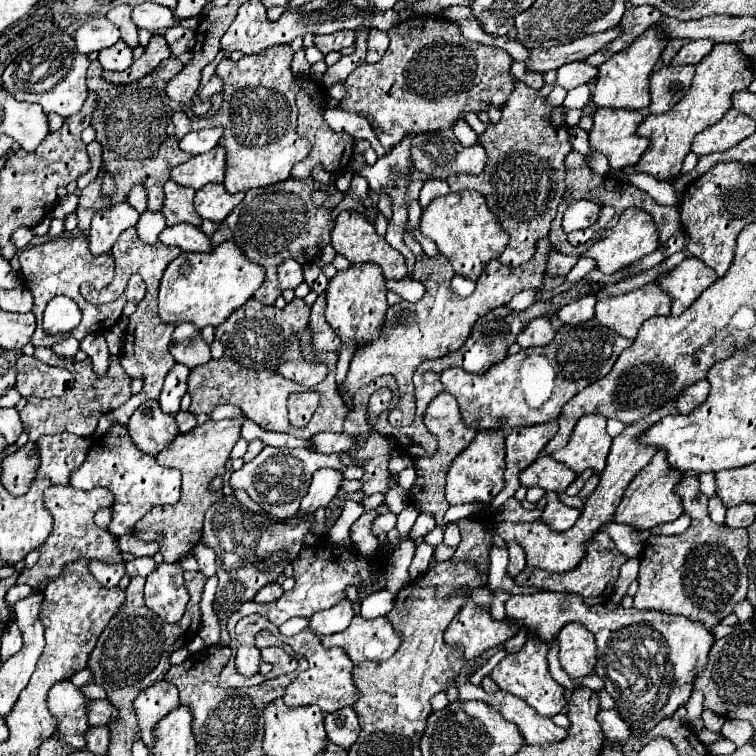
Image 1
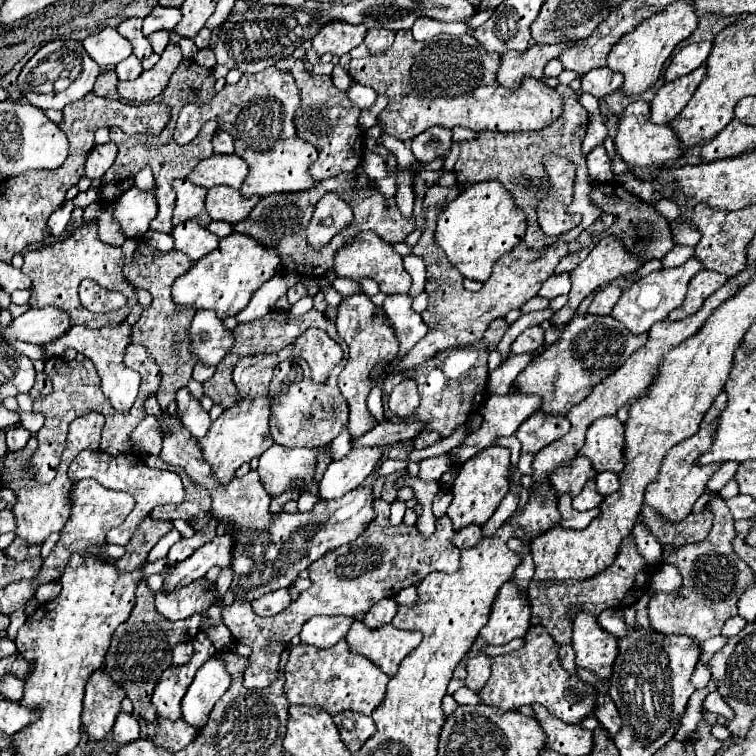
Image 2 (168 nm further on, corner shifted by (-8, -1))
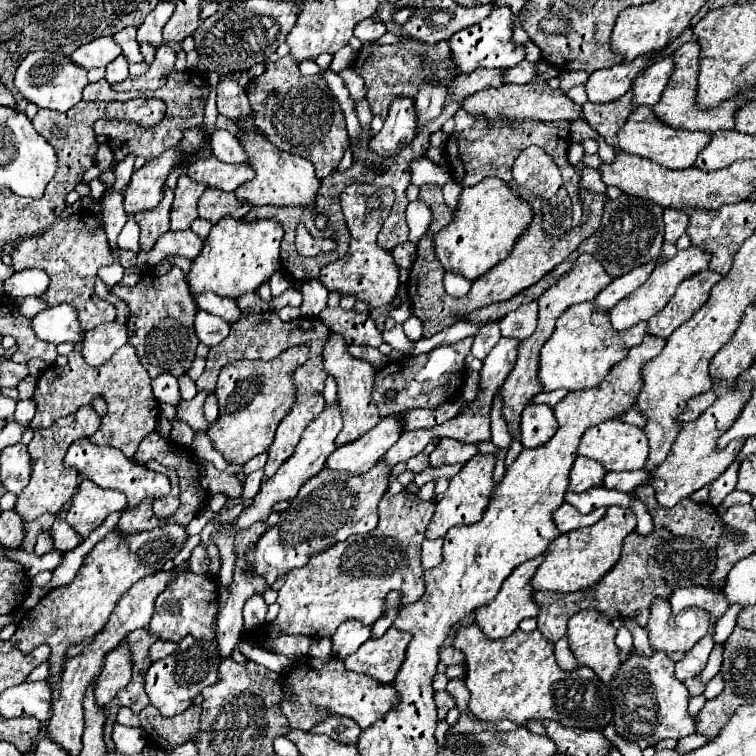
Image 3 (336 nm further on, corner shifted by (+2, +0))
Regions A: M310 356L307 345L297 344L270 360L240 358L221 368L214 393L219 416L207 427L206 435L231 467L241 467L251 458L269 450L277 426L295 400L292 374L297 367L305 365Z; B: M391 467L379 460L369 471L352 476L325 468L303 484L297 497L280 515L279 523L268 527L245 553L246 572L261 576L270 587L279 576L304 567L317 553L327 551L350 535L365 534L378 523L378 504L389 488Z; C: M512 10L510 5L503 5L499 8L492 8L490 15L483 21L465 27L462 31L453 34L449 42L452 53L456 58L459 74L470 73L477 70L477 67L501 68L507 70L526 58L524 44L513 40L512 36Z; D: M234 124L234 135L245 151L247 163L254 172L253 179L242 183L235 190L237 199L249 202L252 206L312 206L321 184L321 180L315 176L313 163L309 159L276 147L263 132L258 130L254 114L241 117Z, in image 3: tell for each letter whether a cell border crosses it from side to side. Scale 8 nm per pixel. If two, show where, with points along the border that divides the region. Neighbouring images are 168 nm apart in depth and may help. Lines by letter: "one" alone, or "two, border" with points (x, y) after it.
A: one
B: one
C: one
D: one

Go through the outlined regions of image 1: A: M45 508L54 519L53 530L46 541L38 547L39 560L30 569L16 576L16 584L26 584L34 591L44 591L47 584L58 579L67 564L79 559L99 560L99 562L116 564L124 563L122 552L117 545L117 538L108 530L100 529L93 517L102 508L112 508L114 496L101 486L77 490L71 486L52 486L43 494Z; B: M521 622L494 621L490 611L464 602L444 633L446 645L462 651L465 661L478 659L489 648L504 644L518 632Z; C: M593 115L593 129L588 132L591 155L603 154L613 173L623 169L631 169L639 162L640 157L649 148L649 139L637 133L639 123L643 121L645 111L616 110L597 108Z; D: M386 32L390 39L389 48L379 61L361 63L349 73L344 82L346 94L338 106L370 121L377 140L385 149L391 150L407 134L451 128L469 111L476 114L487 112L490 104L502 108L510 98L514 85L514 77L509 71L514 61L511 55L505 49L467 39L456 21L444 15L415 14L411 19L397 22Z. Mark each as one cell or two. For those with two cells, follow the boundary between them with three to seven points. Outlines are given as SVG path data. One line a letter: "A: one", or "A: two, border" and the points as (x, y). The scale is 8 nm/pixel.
A: one
B: one
C: one
D: one

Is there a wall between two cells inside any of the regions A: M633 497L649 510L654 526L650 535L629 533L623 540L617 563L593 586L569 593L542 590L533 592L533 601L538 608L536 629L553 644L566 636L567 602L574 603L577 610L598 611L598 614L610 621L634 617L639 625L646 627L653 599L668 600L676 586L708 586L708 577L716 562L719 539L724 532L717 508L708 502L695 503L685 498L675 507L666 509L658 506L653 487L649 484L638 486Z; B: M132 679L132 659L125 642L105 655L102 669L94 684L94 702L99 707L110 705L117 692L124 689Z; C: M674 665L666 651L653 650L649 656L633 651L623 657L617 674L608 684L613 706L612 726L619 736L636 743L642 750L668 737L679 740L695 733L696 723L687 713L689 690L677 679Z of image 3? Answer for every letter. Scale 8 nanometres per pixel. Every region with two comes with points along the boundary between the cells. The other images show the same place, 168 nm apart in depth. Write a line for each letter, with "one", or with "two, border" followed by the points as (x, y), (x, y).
A: one
B: one
C: one

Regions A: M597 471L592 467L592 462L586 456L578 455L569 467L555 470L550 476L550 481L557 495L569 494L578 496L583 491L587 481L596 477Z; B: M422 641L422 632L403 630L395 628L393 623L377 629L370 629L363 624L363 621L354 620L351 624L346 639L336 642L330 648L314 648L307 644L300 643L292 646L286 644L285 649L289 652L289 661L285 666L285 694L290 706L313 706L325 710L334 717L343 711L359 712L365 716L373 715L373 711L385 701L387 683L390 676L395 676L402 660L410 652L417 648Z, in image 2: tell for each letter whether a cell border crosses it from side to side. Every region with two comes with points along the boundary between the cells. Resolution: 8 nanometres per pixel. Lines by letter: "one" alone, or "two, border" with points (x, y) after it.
A: one
B: two, border (346, 639), (347, 646), (354, 653), (366, 657), (389, 676)

